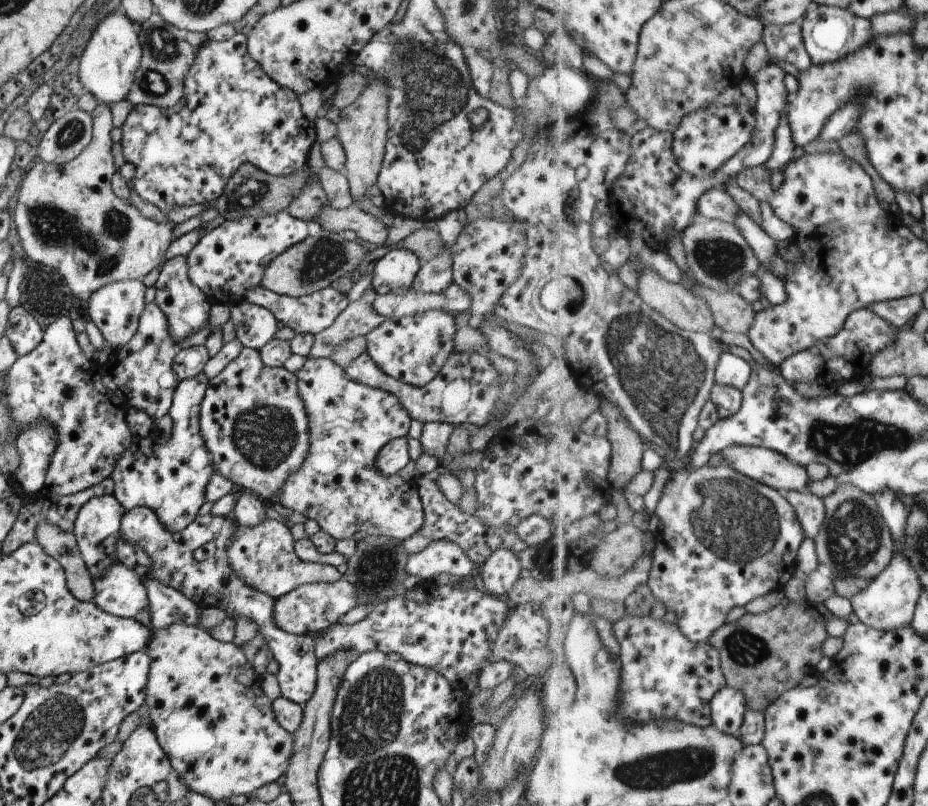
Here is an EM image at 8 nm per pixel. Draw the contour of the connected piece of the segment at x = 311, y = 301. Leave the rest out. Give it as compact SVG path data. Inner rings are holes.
M257 286L245 293L248 303L267 309L281 327L289 327L301 334L317 334L328 327L345 310L348 305L346 295L337 293L333 288L327 287L302 297L280 295L270 290Z

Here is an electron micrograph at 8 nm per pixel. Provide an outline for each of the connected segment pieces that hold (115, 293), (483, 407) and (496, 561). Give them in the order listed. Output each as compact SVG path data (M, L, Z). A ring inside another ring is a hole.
M135 279L115 281L98 288L86 300L86 320L92 321L99 329L104 342L111 346L113 352L122 347L135 333L140 312L145 306L143 301L145 288L141 281Z
M487 350L483 352L453 352L440 368L440 371L424 386L414 387L410 384L387 376L363 351L344 370L346 377L362 385L381 389L398 398L399 404L407 411L410 419L422 422L447 423L462 425L475 430L491 420L492 406L500 395L501 383L495 368L487 360Z
M508 548L494 550L483 562L477 586L484 592L503 594L522 572L518 556Z

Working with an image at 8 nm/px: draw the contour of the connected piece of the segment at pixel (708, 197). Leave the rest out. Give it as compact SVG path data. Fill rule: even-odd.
M721 186L707 191L699 199L698 212L708 219L735 223L736 215L742 212L742 208L729 191Z

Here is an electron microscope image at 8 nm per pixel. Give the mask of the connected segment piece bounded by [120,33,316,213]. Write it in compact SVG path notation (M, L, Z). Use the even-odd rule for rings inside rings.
M235 33L229 39L224 41L210 41L209 44L203 44L197 48L197 54L194 54L193 62L189 70L185 73L183 79L183 94L181 98L173 105L167 108L159 108L155 105L136 104L129 111L127 118L123 121L121 128L120 145L122 148L122 156L124 162L131 164L134 168L132 175L133 188L137 194L147 202L154 204L163 213L166 210L172 211L179 207L200 206L205 202L217 199L222 193L223 187L226 185L228 178L244 163L252 164L256 169L262 170L265 174L272 177L279 175L293 174L299 170L307 162L307 155L311 145L315 140L315 129L313 121L303 116L298 101L298 96L287 87L279 86L275 81L263 72L262 66L255 62L246 52L246 36L244 34Z

